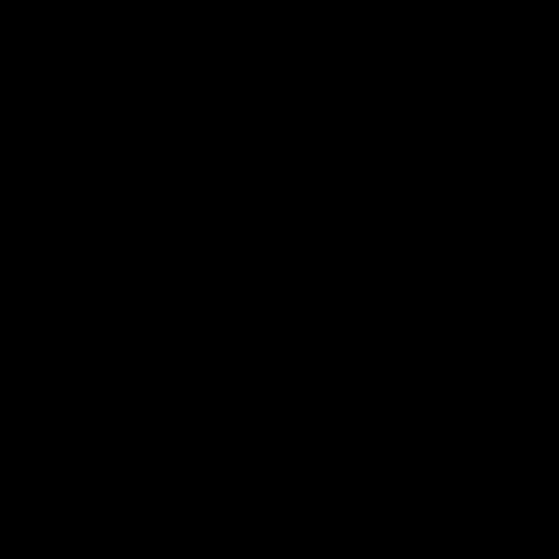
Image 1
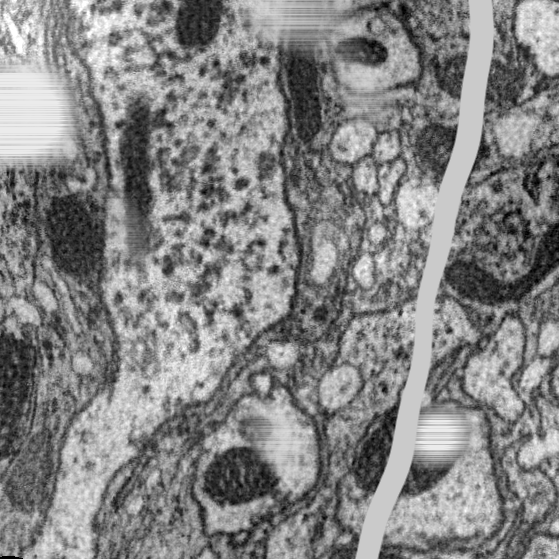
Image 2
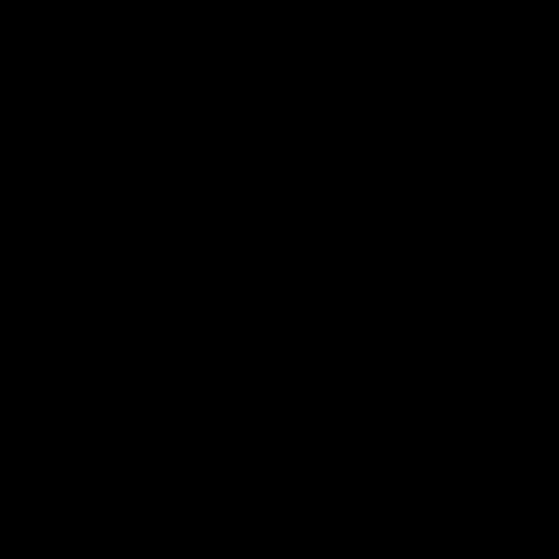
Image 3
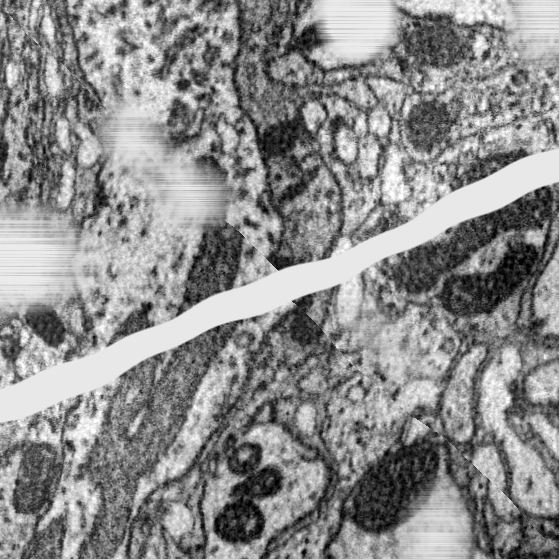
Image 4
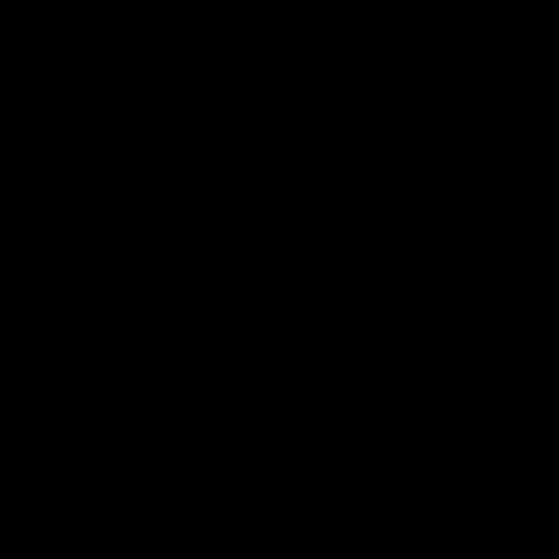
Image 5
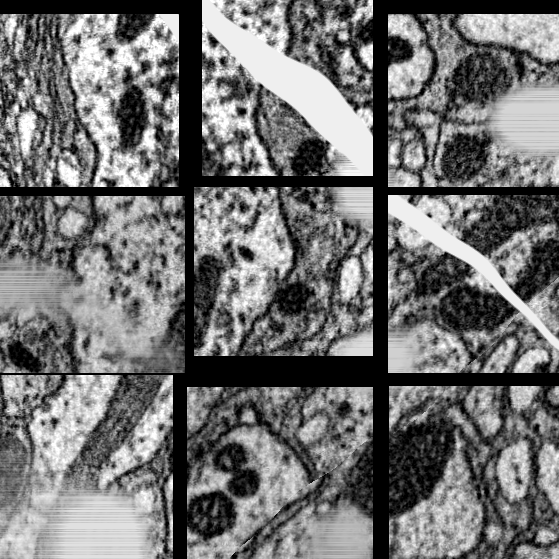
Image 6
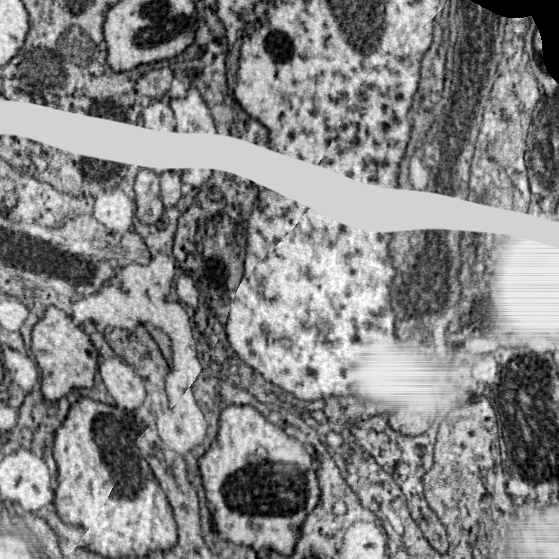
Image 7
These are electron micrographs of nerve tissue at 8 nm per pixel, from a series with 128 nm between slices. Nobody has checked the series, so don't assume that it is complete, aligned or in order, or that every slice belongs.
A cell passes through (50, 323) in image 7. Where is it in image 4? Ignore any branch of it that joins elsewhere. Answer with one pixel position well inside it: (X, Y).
(456, 403)

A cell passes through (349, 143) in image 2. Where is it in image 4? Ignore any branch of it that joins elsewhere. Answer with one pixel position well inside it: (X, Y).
(311, 115)

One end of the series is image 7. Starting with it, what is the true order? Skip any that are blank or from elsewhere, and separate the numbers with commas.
7, 2, 6, 4

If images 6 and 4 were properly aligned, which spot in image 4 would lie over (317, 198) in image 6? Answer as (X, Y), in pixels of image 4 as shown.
(311, 178)

